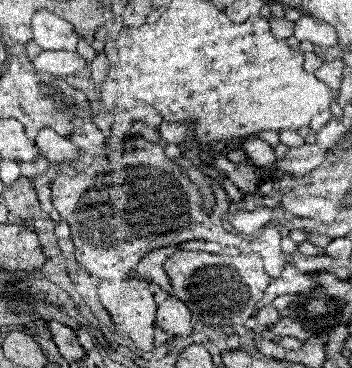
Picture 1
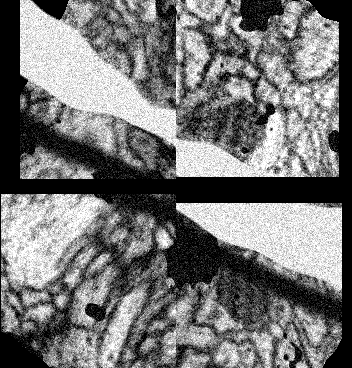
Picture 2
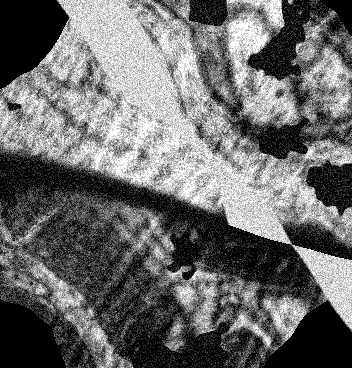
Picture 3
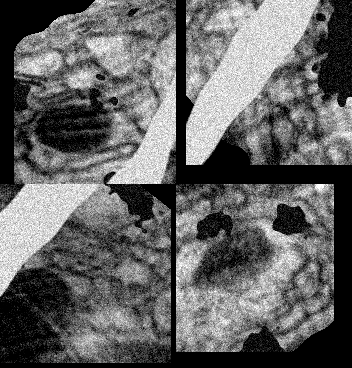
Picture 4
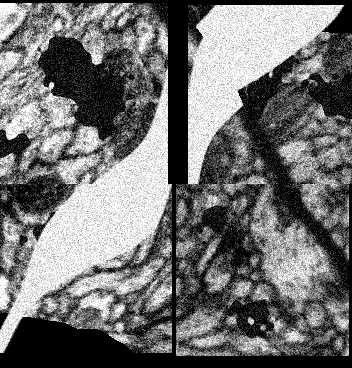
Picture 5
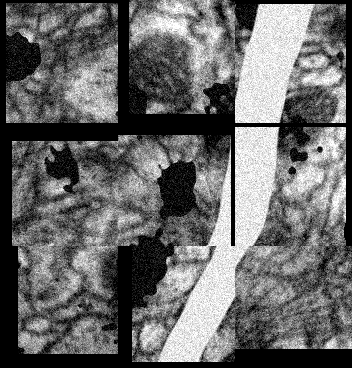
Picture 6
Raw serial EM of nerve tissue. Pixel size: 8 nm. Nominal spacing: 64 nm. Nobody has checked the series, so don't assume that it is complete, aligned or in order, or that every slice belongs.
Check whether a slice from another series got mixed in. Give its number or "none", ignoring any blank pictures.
3

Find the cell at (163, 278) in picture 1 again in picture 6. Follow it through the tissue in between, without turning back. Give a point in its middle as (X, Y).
(200, 249)

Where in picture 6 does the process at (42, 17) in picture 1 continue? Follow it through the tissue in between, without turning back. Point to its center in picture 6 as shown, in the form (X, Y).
(315, 61)

